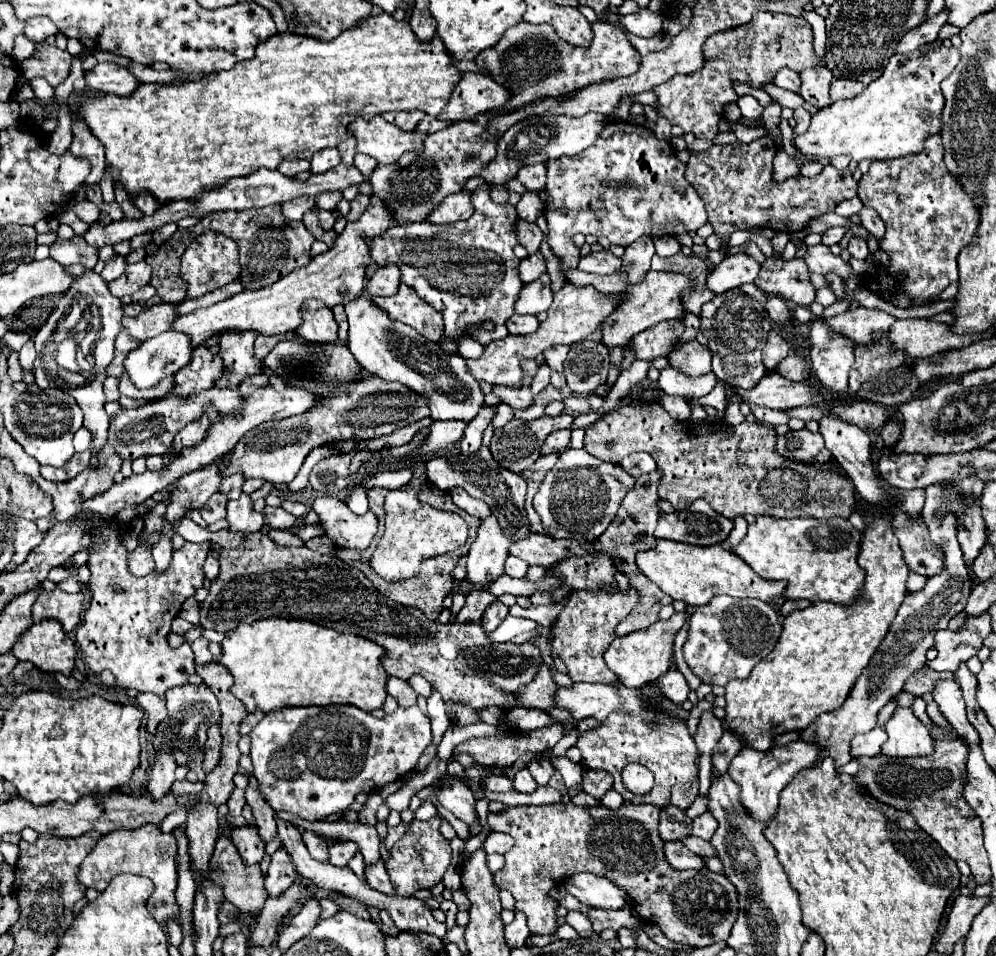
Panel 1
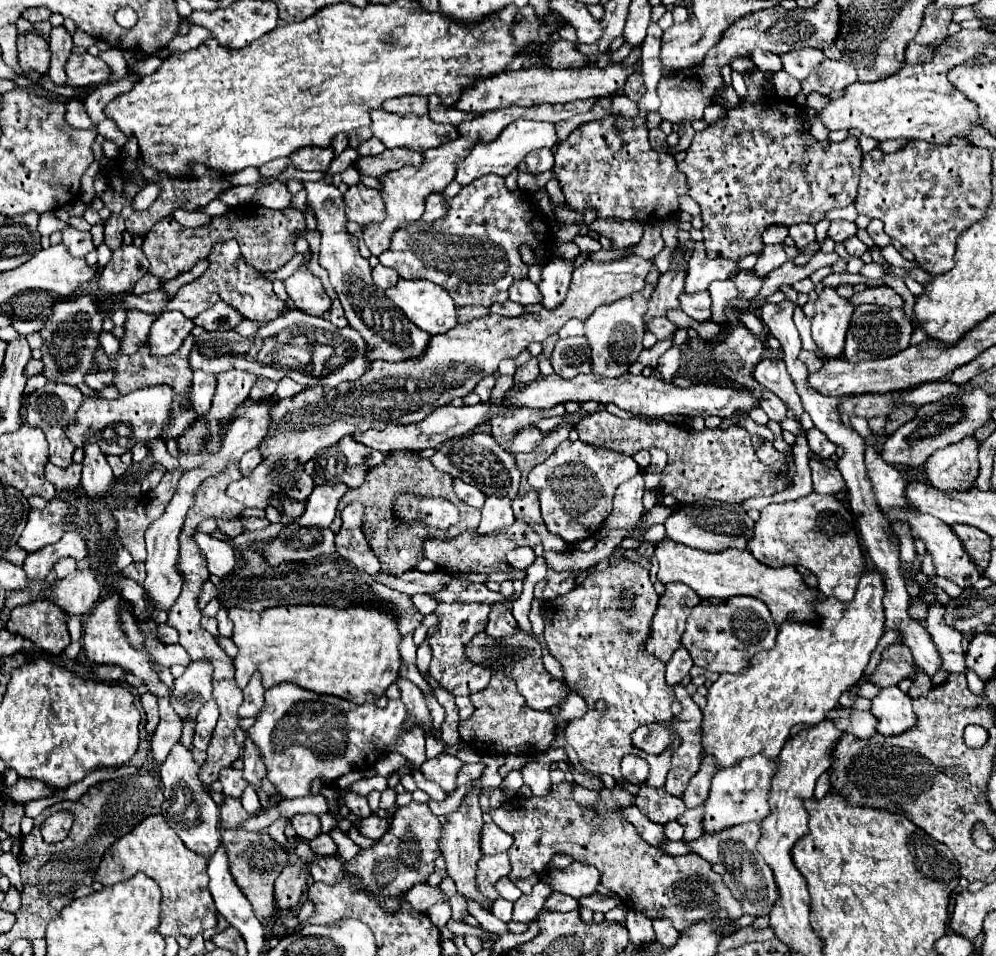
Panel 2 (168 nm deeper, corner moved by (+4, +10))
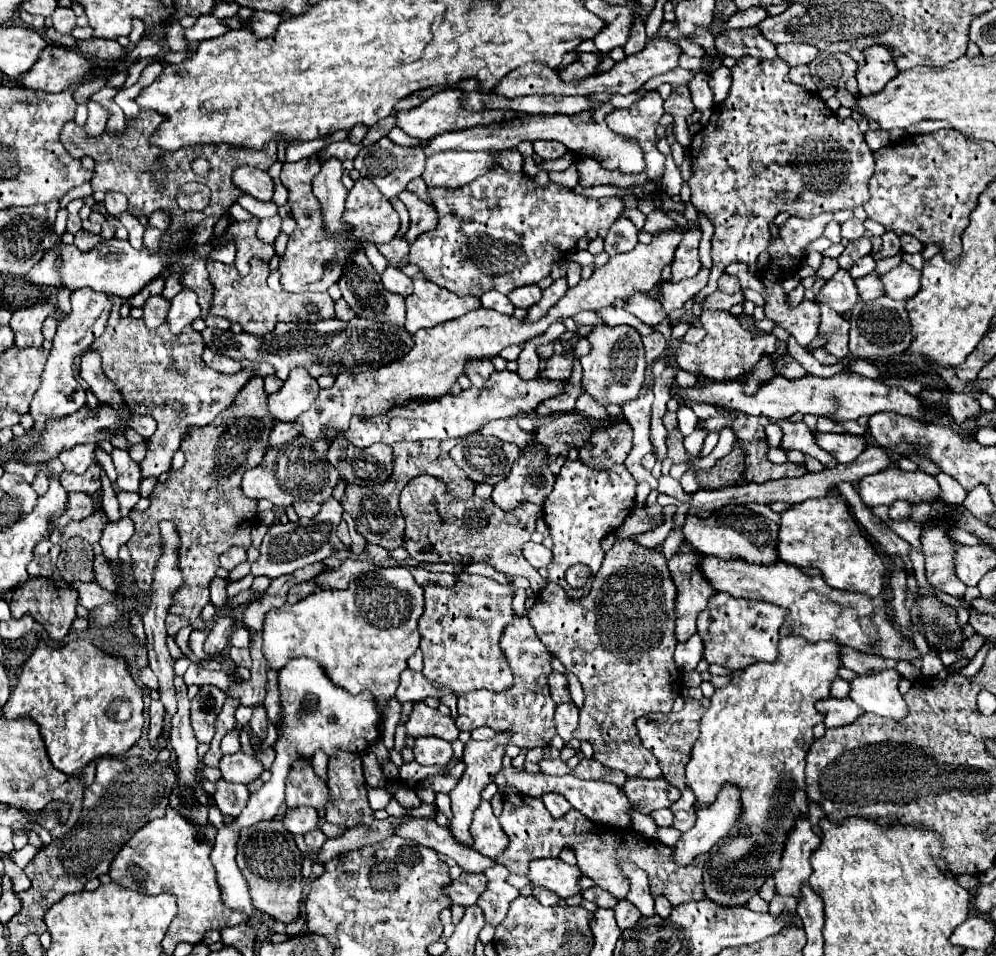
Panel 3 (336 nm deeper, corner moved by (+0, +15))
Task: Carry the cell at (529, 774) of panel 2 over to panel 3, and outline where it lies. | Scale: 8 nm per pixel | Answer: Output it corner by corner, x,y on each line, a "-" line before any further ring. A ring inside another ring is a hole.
543,793
541,795
541,801
545,803
545,807
549,809
549,813
555,817
555,819
559,819
559,817
563,817
569,809
571,809
571,805
565,801
565,797
561,795
561,793

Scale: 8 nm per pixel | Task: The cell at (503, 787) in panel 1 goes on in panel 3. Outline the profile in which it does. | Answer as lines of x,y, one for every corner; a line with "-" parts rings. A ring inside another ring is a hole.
459,763
459,765
455,765
449,773
445,773
445,775
435,775
435,777
429,777
429,783
433,785
433,789
435,789
435,791
449,793
449,791
451,791
451,789
459,783
459,779
461,779
463,771
465,771
465,763

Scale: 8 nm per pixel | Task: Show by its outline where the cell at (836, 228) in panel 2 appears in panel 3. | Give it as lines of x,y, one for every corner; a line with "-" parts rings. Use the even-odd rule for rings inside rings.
849,219
849,221
845,221
843,225
841,225
841,237
845,237
847,241
853,241
853,239
859,239
861,235
863,235
863,231
865,231
865,227
863,227
863,223
859,221
859,219

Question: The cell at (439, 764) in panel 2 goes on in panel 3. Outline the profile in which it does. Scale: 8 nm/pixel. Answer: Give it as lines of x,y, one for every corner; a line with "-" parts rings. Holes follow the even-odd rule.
421,737
415,741
415,761
421,765
445,765
453,757
453,749
449,741
439,737

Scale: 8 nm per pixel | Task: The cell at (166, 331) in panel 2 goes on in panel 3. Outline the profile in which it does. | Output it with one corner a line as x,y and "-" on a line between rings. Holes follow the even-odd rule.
181,291
173,301
171,301
171,309
167,313
167,323
173,335
179,335
185,327
193,325
195,319
199,319
201,309
197,305
197,299
193,297
193,293

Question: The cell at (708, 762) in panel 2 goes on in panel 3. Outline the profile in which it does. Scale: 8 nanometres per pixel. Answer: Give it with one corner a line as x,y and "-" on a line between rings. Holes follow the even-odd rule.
687,787
687,789
681,793
679,801
677,801
671,809
673,809
673,811
679,811
679,809
691,809
691,807
695,807
695,795
693,795
693,791

